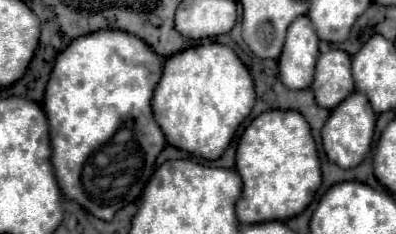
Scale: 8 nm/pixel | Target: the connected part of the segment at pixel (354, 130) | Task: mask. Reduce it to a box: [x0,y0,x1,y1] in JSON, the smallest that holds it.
[321,93,375,169]

